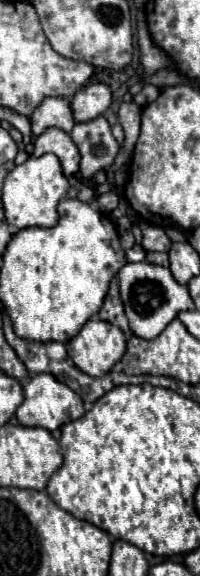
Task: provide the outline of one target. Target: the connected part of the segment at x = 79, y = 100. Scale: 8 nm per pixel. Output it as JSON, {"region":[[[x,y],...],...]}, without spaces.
{"region":[[[88,83],[72,97],[72,111],[76,121],[90,121],[102,115],[112,101],[112,91],[106,83]]]}

